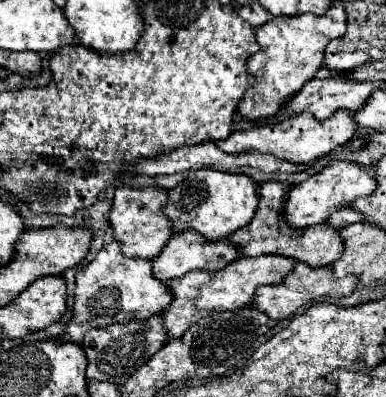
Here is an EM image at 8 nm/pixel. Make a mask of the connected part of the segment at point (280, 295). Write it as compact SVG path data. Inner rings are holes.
M295 265L295 269L283 279L281 285L263 285L257 289L253 305L267 313L271 319L287 319L291 317L295 311L299 311L301 307L305 307L311 301L321 301L323 297L345 297L351 295L355 285L359 283L359 277L343 277L343 279L335 279L331 277L331 269L323 267L323 269L311 269L311 265Z

